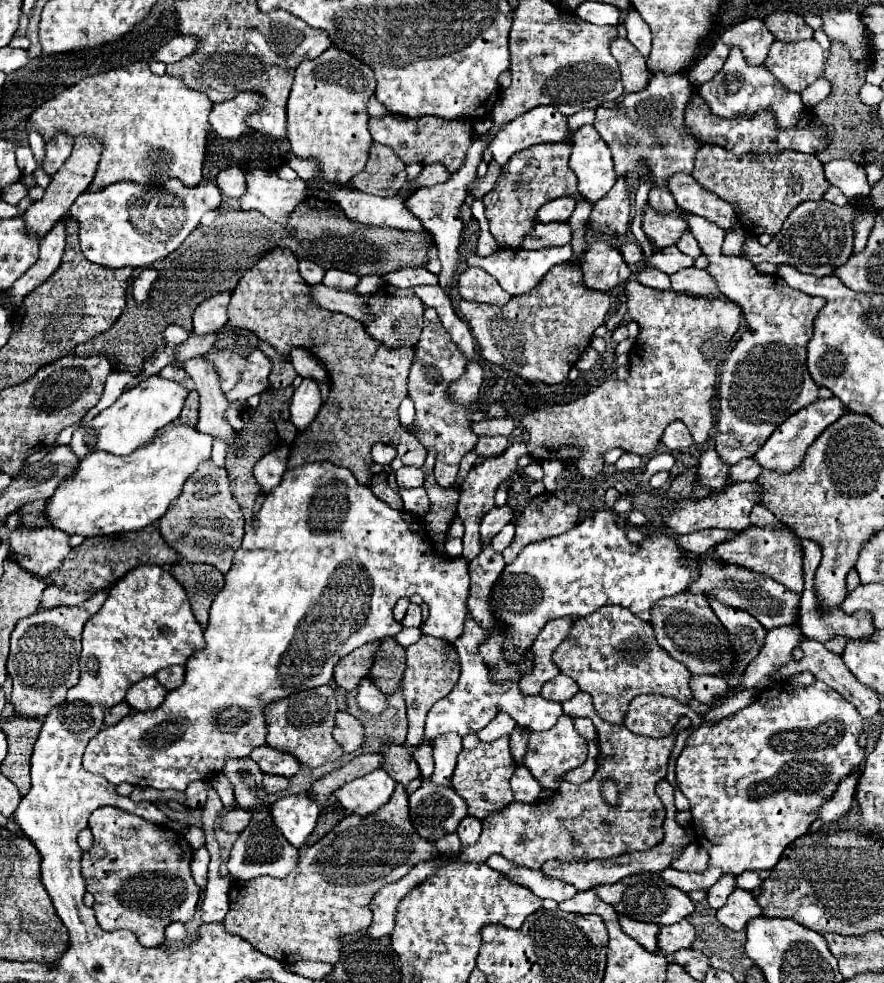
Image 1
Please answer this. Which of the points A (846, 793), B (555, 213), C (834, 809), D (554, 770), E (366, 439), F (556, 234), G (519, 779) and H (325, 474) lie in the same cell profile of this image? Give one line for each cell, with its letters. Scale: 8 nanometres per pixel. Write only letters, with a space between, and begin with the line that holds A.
A C
B
D
E
F
G
H

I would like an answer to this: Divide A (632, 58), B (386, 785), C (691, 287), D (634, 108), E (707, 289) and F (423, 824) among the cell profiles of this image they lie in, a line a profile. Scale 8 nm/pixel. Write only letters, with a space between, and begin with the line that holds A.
A
B
C E
D
F

